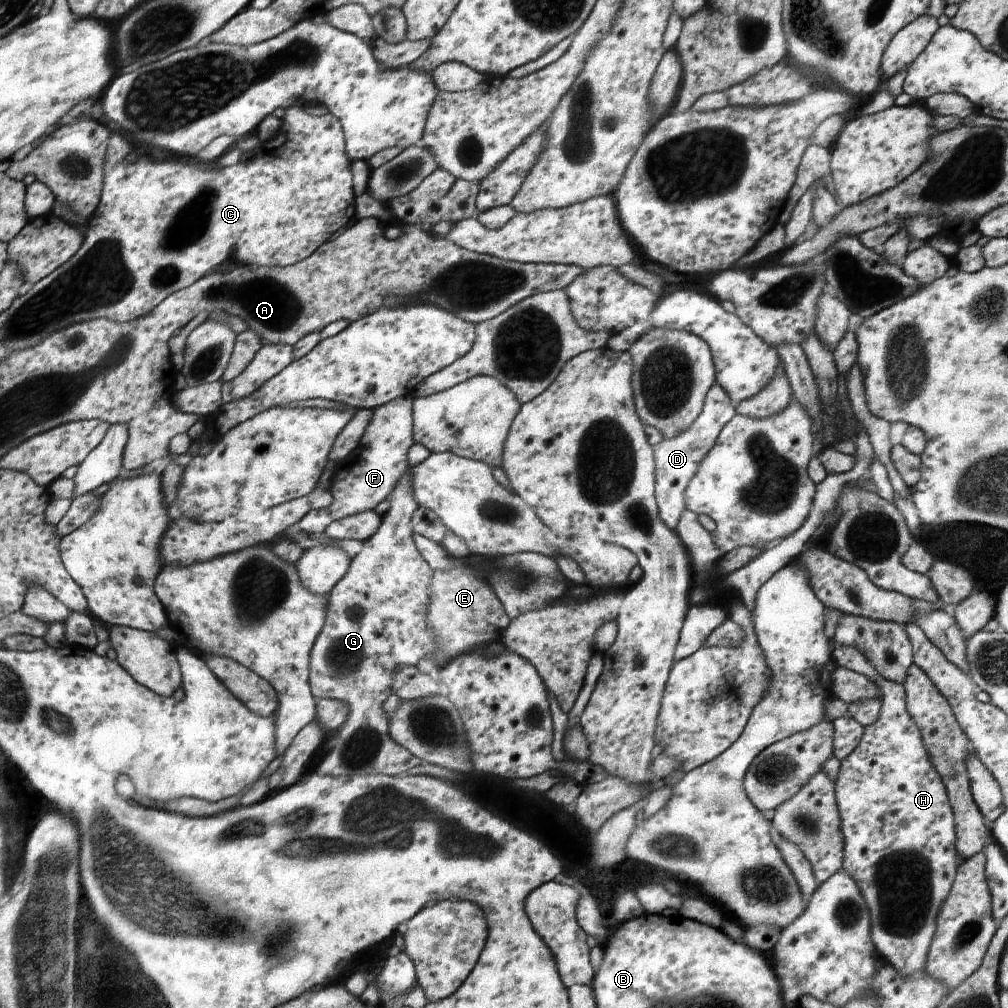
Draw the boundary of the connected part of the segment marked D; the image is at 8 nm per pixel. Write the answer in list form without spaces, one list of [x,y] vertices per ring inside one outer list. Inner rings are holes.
[[[714,384],[705,398],[704,408],[700,416],[693,422],[688,430],[671,439],[661,438],[655,446],[654,454],[657,459],[657,506],[660,516],[666,526],[674,530],[680,524],[682,514],[686,510],[686,488],[696,476],[700,462],[704,461],[718,441],[721,430],[725,424],[736,414],[735,406],[732,404],[729,394],[722,386]]]

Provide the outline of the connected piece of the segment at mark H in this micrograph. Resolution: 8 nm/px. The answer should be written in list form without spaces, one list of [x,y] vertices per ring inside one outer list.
[[[837,644],[831,657],[836,666],[868,677],[881,693],[878,718],[863,730],[860,744],[841,762],[835,780],[835,797],[844,837],[842,870],[856,882],[867,902],[876,952],[902,977],[918,976],[925,972],[929,946],[936,932],[936,919],[957,873],[954,813],[945,784],[934,770],[919,728],[906,708],[903,684],[880,676],[857,648]]]

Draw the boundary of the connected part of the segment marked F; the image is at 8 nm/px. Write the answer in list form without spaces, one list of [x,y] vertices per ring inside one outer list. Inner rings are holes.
[[[414,396],[395,398],[386,406],[373,409],[373,417],[368,428],[363,430],[363,439],[354,452],[338,462],[331,478],[329,491],[333,503],[326,508],[333,520],[351,514],[373,511],[397,486],[397,482],[408,470],[408,452],[416,439],[413,437],[413,400]]]

